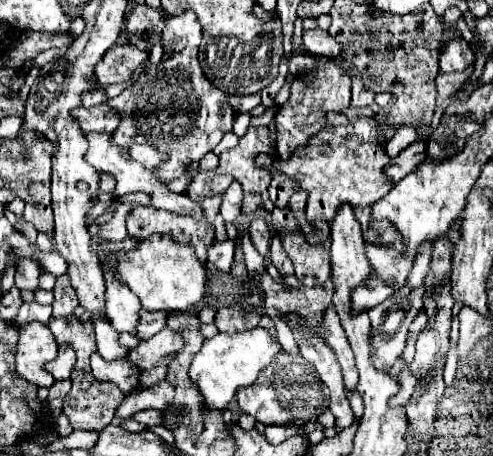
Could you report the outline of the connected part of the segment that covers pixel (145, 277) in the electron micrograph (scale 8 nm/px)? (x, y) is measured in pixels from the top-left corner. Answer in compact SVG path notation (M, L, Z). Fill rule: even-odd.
M167 236L141 240L141 246L127 252L115 252L115 276L139 296L145 310L187 310L205 296L205 266L197 260L193 246L179 244Z

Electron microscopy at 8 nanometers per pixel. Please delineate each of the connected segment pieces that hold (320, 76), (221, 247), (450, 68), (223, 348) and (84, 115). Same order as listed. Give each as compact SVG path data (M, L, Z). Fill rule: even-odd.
M333 62L321 64L313 74L301 74L295 78L291 84L291 96L289 100L281 106L279 114L275 116L275 148L279 156L291 154L295 148L305 146L307 140L313 136L313 130L321 130L323 126L317 126L319 122L325 122L325 116L329 112L343 112L349 108L351 100L351 80L345 76ZM315 126L315 128L313 128Z
M225 240L225 242L215 242L211 248L209 248L209 262L227 272L231 268L231 262L233 262L233 250L235 250L235 244L231 240Z
M453 38L443 46L441 58L439 58L439 68L441 72L463 72L467 66L475 62L471 44L463 38Z
M253 328L249 332L237 332L231 336L217 334L211 340L205 340L203 348L195 354L189 368L189 378L197 386L207 410L225 410L237 388L251 386L257 380L259 370L263 370L279 352L281 346L275 344L269 332L263 328Z
M107 104L93 106L93 108L76 107L71 111L71 116L75 120L79 120L83 134L89 134L89 132L109 132L109 134L113 134L115 128L121 122L121 114Z

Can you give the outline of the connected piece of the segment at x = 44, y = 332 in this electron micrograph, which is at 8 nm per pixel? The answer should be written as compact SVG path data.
M41 322L19 326L19 334L19 346L15 354L17 374L37 388L51 388L55 384L55 378L45 370L45 364L55 358L57 340Z

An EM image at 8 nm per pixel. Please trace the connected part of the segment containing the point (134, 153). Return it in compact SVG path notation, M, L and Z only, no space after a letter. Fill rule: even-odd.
M133 144L131 148L129 148L129 156L133 158L133 160L139 160L145 168L149 168L149 170L155 170L157 166L159 166L159 162L163 160L163 154L161 152L157 152L153 146L149 146L149 144Z

